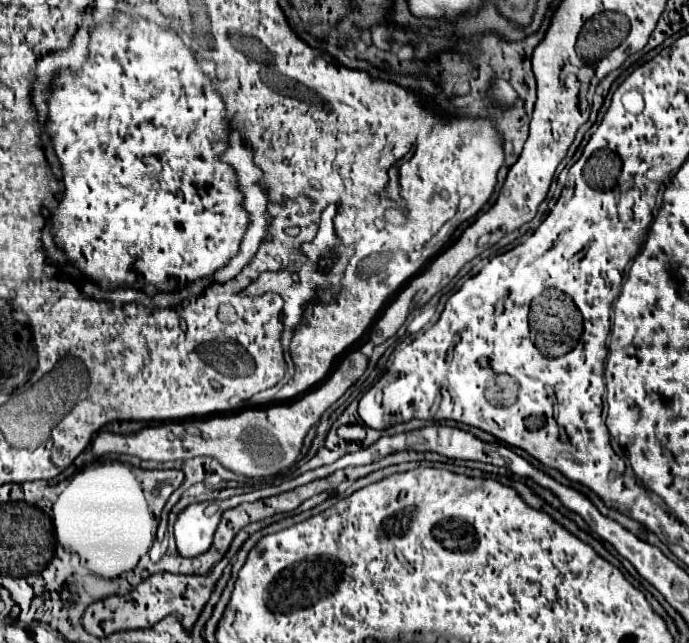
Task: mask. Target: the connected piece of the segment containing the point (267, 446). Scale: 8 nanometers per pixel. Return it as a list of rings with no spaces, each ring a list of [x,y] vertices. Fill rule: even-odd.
[[[351,354],[353,358],[343,358],[333,374],[303,394],[301,398],[285,404],[275,404],[267,408],[247,408],[237,414],[227,416],[209,416],[209,418],[193,418],[183,422],[165,422],[159,426],[143,428],[131,436],[119,436],[111,432],[99,432],[93,440],[95,458],[103,454],[131,454],[141,460],[153,462],[169,462],[169,460],[185,460],[197,456],[211,456],[221,462],[227,470],[243,474],[247,478],[266,478],[276,476],[292,467],[297,461],[305,434],[313,424],[319,422],[323,412],[335,404],[365,372],[367,356]]]

